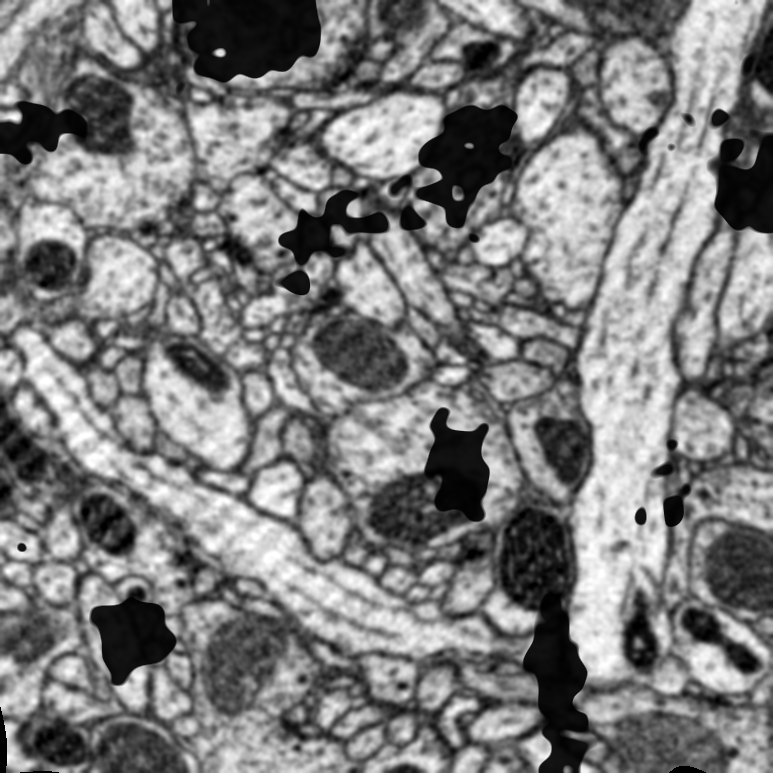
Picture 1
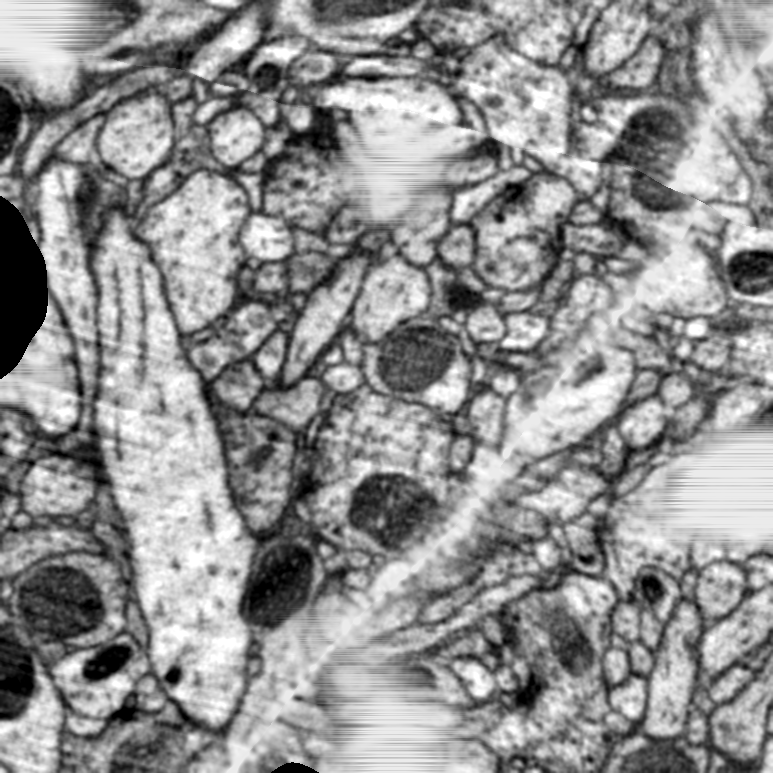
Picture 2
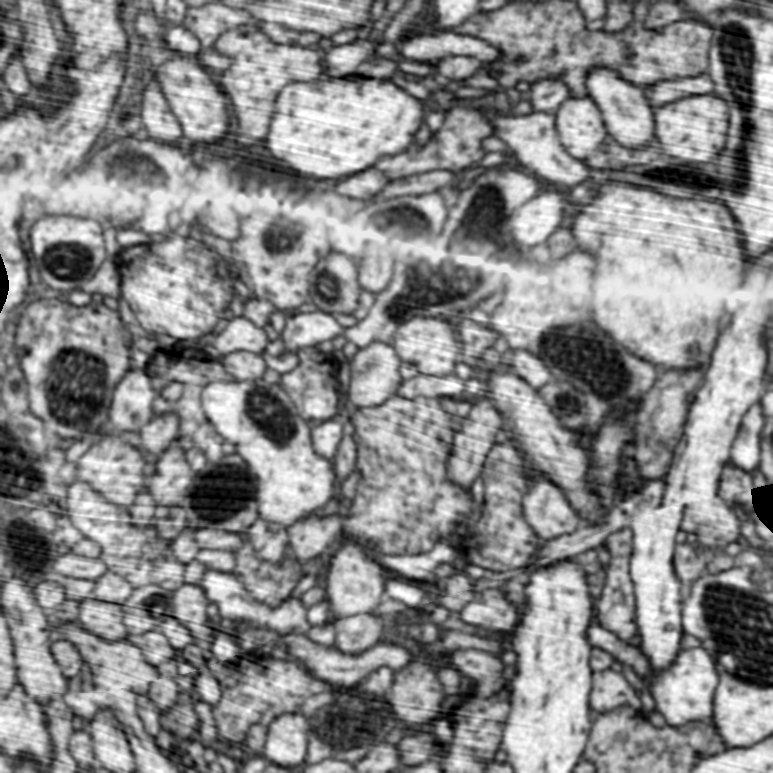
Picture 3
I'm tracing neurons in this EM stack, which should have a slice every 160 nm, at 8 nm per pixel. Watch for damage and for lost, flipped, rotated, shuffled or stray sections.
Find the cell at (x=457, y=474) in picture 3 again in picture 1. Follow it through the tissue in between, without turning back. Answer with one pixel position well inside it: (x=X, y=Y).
(x=512, y=380)

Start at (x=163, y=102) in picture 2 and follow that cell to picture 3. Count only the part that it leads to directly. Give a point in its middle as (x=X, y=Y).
(x=692, y=128)

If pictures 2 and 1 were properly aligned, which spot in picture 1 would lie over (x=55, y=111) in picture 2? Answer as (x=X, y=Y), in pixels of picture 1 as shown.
(x=720, y=70)

